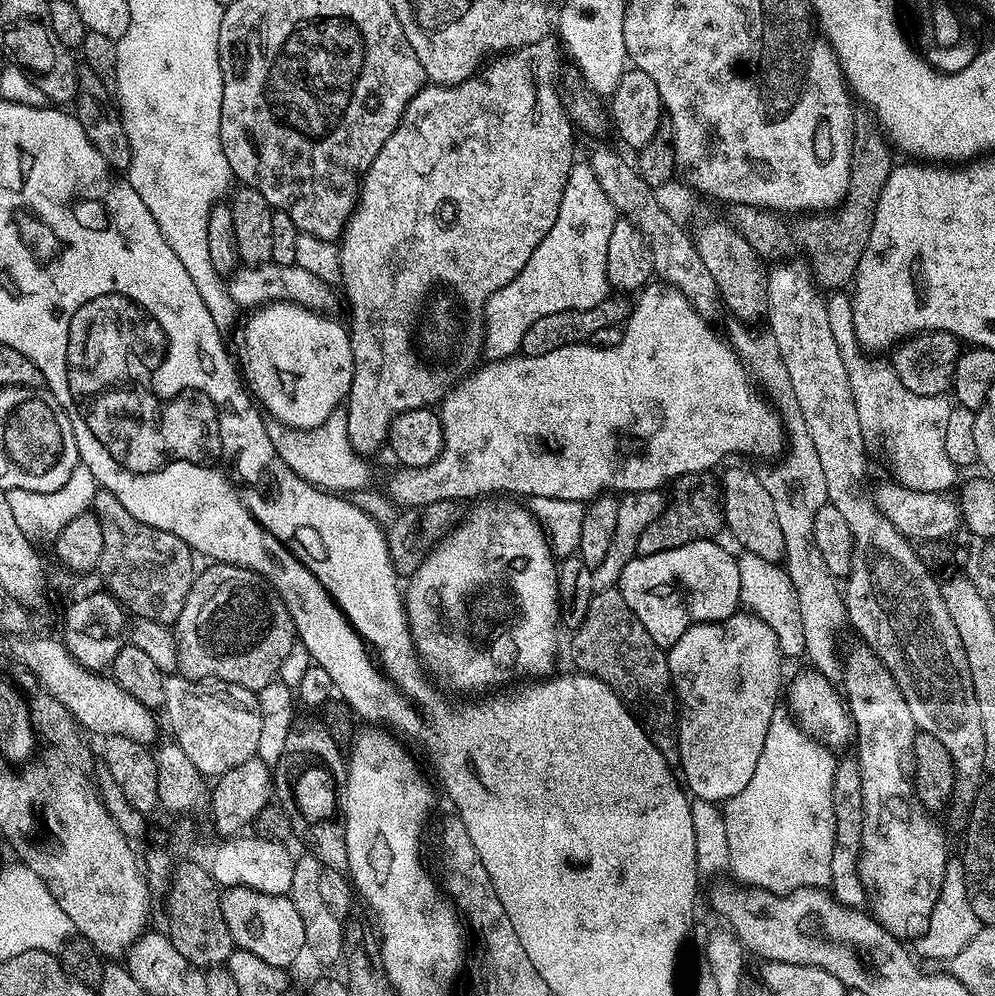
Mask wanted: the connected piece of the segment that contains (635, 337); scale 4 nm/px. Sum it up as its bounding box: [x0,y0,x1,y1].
[387,282,786,508]

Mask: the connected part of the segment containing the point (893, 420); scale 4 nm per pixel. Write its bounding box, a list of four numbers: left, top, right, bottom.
[856,348,958,492]

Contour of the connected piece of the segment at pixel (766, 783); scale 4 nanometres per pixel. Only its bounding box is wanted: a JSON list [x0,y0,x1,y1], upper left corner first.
[723,730,837,894]

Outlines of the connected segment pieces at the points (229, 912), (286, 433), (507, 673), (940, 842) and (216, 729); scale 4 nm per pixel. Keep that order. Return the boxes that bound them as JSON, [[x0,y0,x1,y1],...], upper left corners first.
[[220,888,306,970],[272,406,369,494],[404,502,558,688],[842,647,950,942],[163,674,262,778]]

